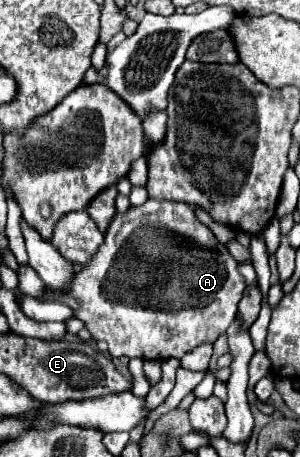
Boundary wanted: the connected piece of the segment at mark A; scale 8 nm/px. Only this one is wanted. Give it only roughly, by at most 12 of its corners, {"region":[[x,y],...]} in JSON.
{"region":[[187,203],[117,213],[45,299],[111,357],[181,359],[247,285]]}

